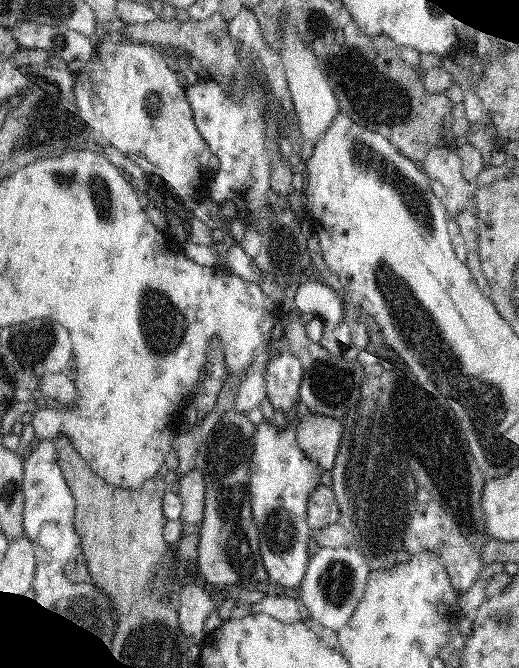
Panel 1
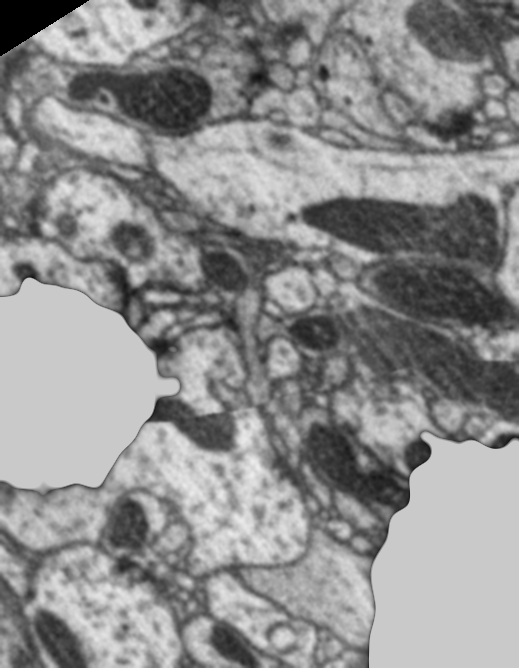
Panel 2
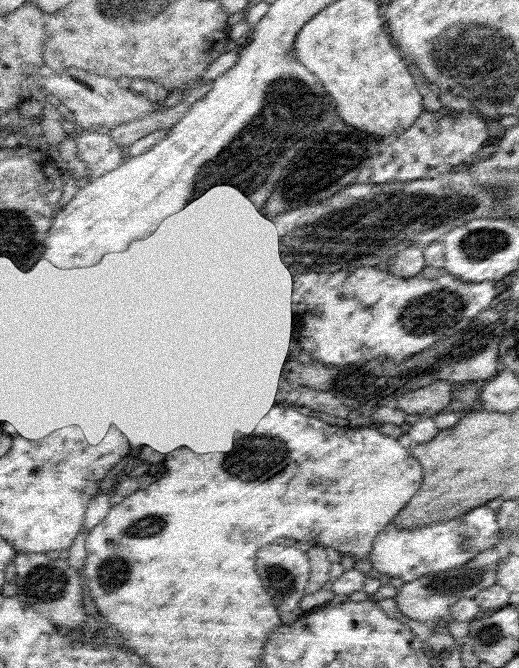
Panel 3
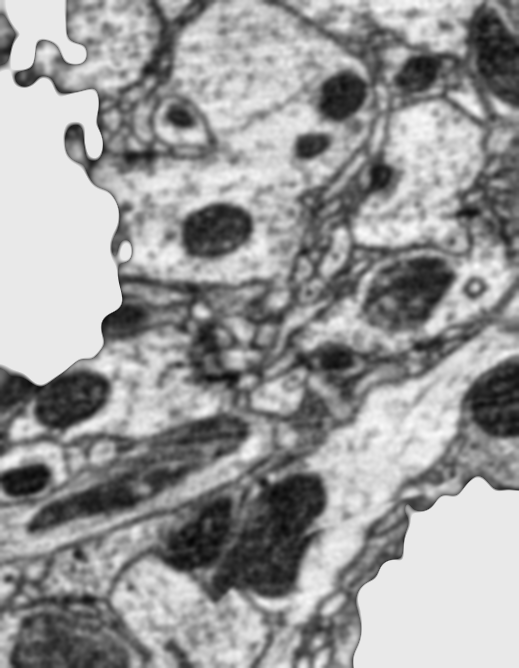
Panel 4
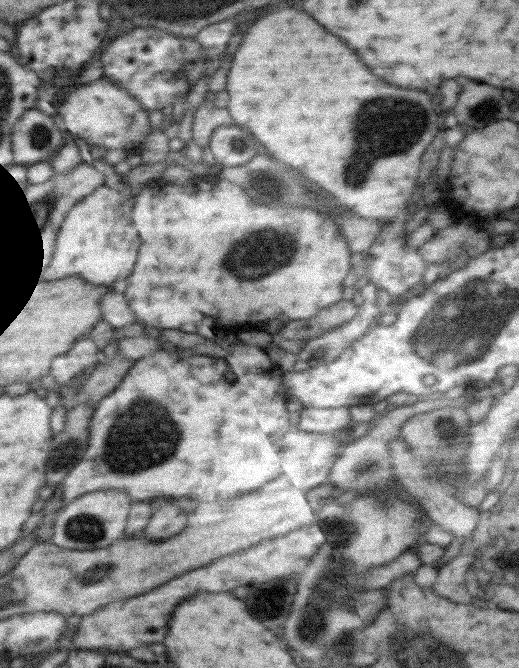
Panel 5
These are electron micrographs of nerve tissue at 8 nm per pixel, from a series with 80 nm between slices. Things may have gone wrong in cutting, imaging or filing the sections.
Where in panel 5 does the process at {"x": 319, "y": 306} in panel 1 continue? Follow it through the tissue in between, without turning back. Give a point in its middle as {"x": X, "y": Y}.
{"x": 314, "y": 420}

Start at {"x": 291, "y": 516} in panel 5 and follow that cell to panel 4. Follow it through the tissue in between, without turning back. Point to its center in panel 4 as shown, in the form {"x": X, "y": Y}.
{"x": 159, "y": 476}

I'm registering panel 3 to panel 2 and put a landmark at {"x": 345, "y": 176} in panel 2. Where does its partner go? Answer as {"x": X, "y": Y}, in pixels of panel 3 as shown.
{"x": 175, "y": 164}

